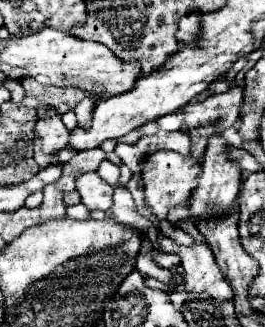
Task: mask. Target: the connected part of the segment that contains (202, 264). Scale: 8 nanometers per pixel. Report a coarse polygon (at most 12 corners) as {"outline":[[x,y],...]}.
{"outline":[[160,235],[180,255],[186,291],[232,301],[234,291],[206,243],[182,247]]}

